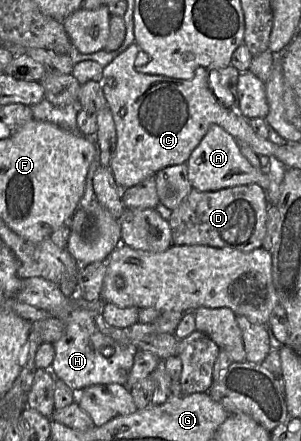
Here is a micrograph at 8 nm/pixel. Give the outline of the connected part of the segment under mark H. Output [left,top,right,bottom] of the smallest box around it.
[16,277,139,391]

